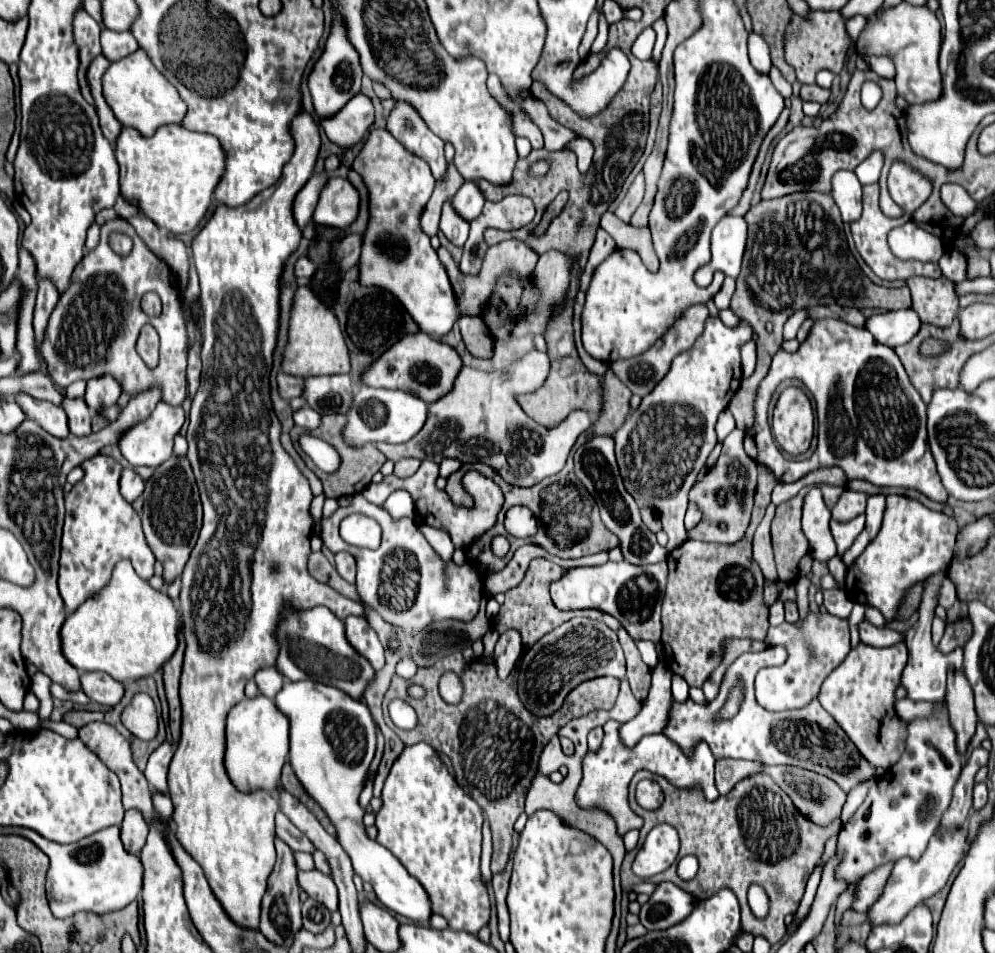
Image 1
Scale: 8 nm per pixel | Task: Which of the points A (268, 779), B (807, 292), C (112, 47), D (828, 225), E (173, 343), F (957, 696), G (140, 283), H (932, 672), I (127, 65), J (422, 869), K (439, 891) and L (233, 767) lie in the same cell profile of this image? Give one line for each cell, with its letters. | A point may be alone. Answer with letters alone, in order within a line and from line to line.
A L
B D
C
E G
F
H
I
J K

